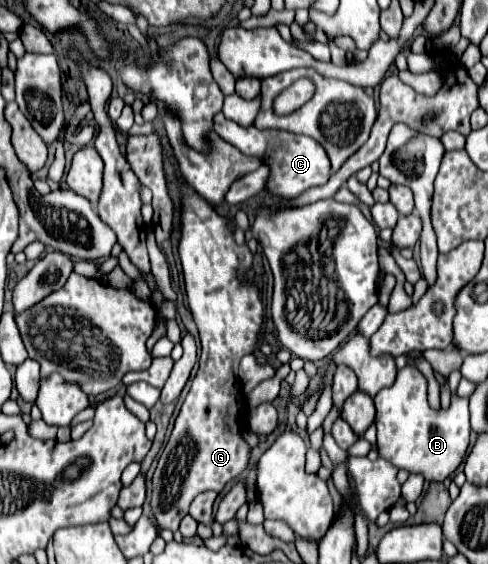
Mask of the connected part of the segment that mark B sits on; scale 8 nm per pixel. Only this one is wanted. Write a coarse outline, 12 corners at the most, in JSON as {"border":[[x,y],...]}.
{"border":[[415,367],[375,395],[379,455],[443,481],[463,461],[469,399],[433,411]]}

